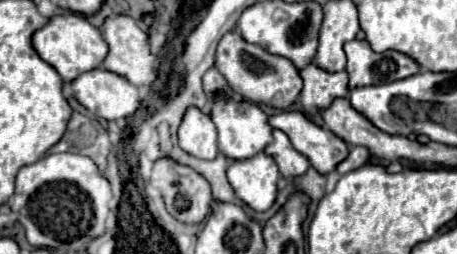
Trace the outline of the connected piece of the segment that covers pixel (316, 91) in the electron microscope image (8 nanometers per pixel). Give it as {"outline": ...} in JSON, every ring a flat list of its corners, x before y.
{"outline":[[309,63,305,69,299,71,303,79,303,89,299,93,299,101,307,113,319,113,321,109,329,107,335,97,347,95,347,73,335,71,329,73,315,63]]}

